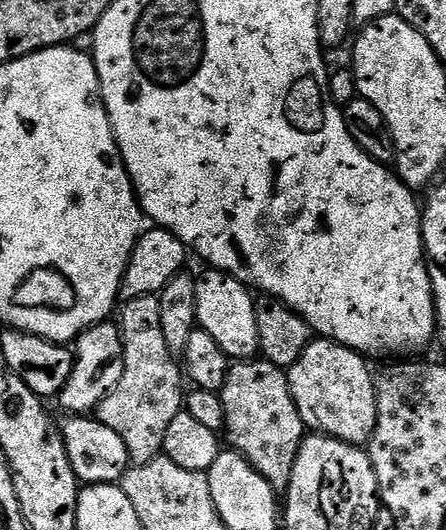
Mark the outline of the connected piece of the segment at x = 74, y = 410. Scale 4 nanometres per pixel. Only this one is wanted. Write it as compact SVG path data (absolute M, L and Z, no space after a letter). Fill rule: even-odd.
M106 320L92 326L77 337L73 351L71 380L63 386L59 403L71 416L89 416L101 405L103 399L123 380L125 371L125 335L118 323Z

